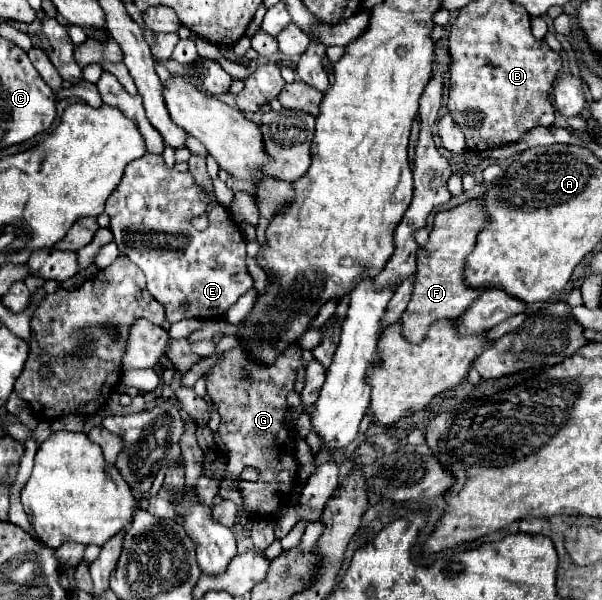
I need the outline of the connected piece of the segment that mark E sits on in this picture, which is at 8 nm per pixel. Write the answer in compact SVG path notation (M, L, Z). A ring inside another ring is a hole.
M147 152L143 158L129 162L119 186L107 198L105 212L111 218L111 230L115 234L119 250L145 272L147 290L165 306L165 314L171 324L183 318L205 320L213 316L225 316L229 306L233 306L239 296L243 296L255 286L255 280L247 270L247 242L239 226L231 220L231 216L221 204L207 210L207 196L195 184L191 174L165 168L163 156ZM205 212L209 212L209 226L205 232L197 232L191 220Z

